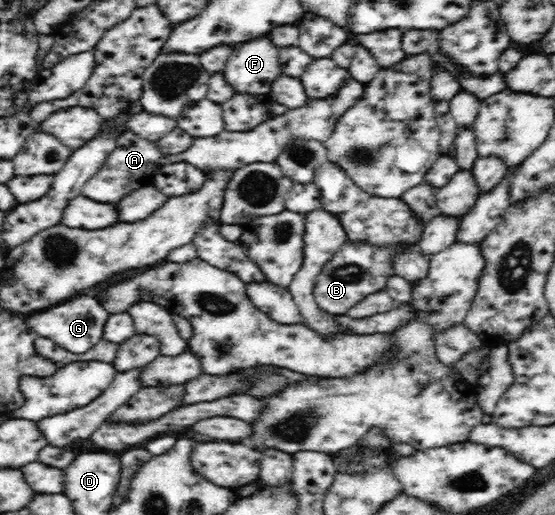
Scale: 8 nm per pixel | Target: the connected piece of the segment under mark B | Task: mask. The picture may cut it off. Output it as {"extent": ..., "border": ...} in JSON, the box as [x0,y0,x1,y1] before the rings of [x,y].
{"extent":[314,242,404,314],"border":[[[346,242],[322,267],[322,272],[316,277],[314,296],[318,306],[330,314],[346,314],[354,304],[364,300],[368,294],[382,290],[386,286],[386,280],[394,274],[390,258],[400,248],[404,246],[390,246],[388,250],[372,250],[372,246]]]}

